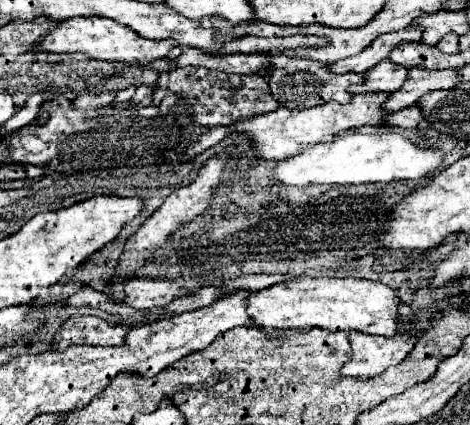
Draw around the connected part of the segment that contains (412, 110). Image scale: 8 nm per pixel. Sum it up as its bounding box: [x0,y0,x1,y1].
[384,106,422,128]

